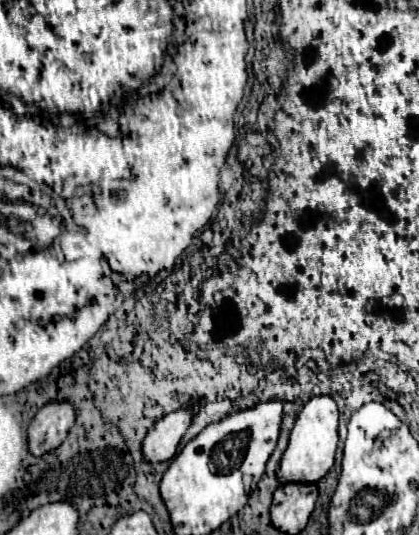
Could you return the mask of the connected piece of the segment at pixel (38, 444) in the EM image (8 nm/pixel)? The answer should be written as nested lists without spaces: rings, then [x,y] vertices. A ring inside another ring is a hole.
[[[48,402],[44,404],[28,428],[28,446],[34,456],[42,456],[58,448],[68,430],[74,426],[76,408],[72,402]]]

